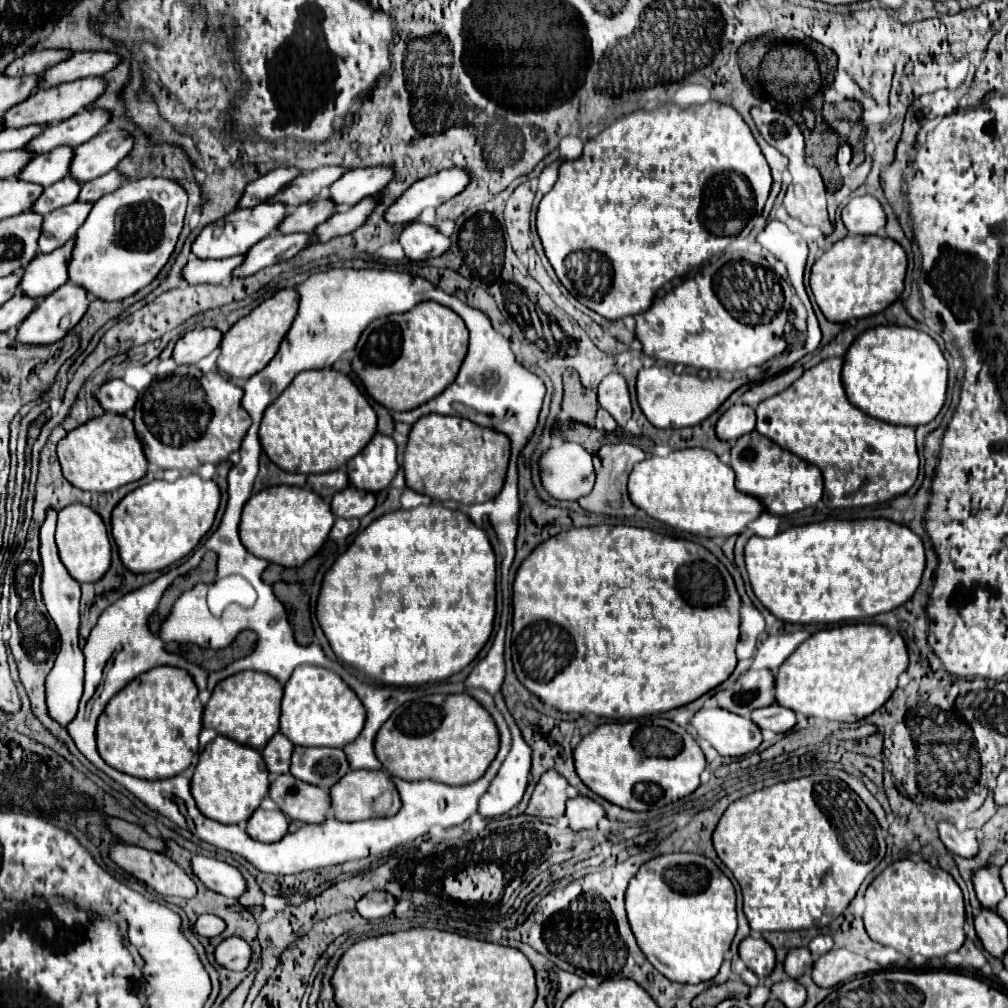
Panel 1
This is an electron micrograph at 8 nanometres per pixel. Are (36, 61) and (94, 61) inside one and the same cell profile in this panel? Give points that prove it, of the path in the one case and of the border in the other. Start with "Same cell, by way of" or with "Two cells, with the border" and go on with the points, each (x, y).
Two cells, with the border (39, 75), (69, 58), (72, 56), (72, 53)

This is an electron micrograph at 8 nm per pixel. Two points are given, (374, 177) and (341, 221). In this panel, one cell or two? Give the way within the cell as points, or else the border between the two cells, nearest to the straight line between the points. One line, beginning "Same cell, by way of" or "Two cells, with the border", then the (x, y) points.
Two cells, with the border (335, 212), (346, 212), (346, 210), (350, 210), (352, 206), (356, 206), (356, 204), (364, 200), (364, 198), (378, 196)

